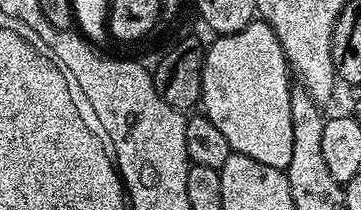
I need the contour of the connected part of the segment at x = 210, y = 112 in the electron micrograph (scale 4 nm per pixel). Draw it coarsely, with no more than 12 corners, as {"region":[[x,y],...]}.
{"region":[[255,18],[205,48],[199,101],[232,151],[291,162],[291,69]]}

